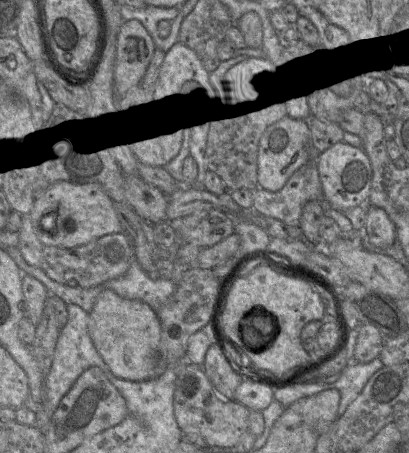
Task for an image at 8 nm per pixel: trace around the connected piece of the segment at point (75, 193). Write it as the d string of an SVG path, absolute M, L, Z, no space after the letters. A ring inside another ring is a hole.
M57 183L33 202L28 215L37 238L44 246L74 248L104 235L123 231L114 202L96 183ZM51 213L55 214L54 232L48 232L41 226L43 216Z

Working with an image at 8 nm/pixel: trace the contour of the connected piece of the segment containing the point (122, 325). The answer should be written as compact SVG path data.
M104 290L90 312L90 334L98 353L118 378L147 381L161 376L166 370L158 315L140 300L125 299L112 290Z

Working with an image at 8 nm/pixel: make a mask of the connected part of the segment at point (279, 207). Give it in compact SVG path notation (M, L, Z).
M316 161L297 170L278 192L253 191L253 210L287 225L299 226L304 205L324 198Z

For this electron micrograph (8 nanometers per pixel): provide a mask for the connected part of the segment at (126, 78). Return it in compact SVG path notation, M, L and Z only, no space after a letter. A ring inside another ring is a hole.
M138 20L123 23L117 36L114 81L125 94L143 80L156 47L143 24Z

